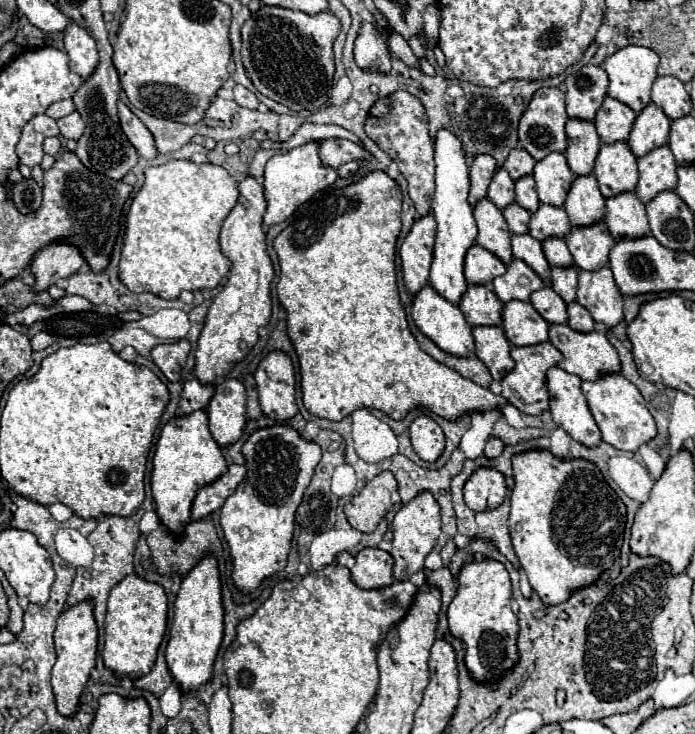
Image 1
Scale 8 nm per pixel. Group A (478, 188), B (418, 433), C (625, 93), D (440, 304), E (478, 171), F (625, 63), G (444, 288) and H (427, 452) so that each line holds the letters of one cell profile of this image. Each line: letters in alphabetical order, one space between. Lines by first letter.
A E
B H
C F
D
G

